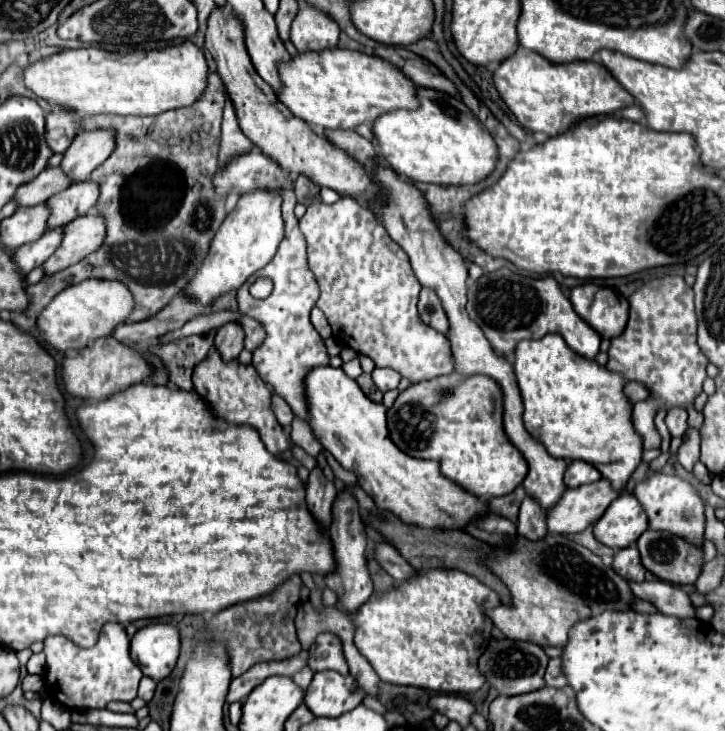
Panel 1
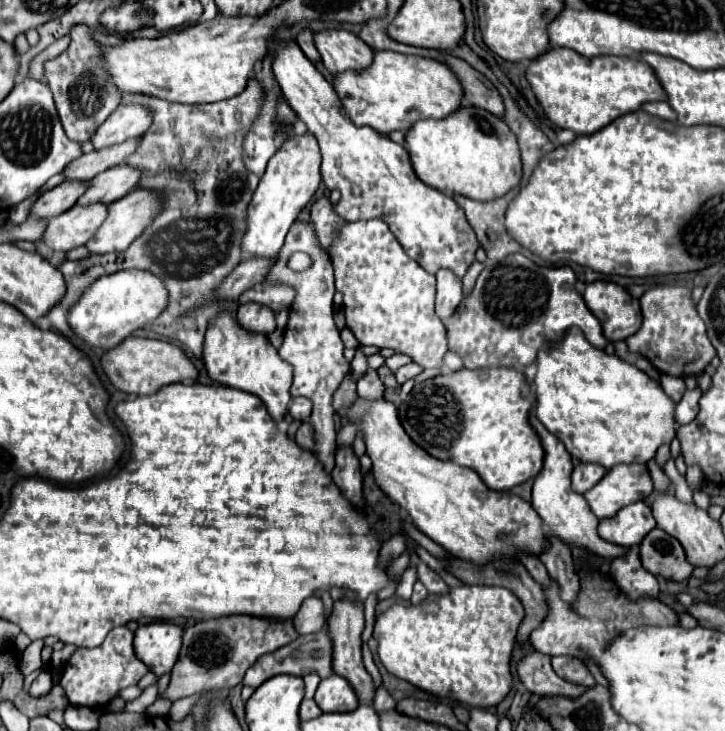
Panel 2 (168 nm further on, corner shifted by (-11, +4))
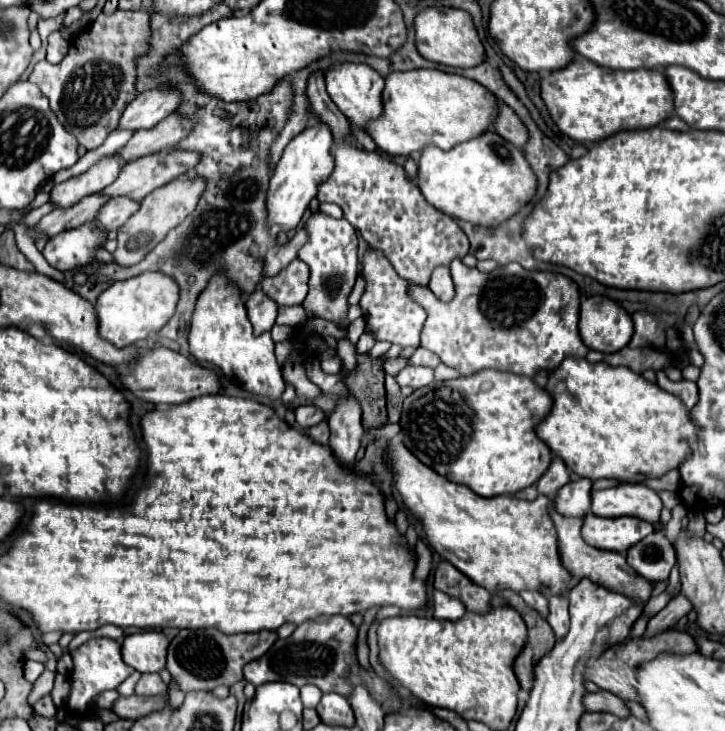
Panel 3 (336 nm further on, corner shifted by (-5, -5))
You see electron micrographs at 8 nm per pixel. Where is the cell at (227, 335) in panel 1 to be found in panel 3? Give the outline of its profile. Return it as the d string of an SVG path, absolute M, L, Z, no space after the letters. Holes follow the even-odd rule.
M255 290L253 294L247 296L245 308L257 336L273 328L275 318L277 318L277 304L269 296L265 296L261 290Z

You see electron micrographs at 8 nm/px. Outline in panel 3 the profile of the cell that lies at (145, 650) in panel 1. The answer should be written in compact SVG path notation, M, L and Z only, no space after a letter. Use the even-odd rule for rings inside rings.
M137 632L123 642L123 660L139 672L161 672L165 668L169 640L163 632Z

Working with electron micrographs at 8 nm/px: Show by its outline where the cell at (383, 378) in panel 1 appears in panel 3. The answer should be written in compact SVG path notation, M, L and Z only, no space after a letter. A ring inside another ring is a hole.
M407 366L395 376L399 386L411 386L411 388L421 388L429 386L433 382L433 370L425 366Z

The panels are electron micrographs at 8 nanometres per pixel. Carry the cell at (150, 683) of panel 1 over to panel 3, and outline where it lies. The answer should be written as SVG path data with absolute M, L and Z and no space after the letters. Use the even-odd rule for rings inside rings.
M133 672L133 674L117 688L117 692L119 692L121 696L131 696L131 694L135 694L135 686L137 686L139 678L141 678L141 672Z

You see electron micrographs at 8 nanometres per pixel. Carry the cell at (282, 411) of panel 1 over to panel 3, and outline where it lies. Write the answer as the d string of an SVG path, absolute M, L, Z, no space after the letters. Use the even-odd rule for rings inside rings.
M305 404L305 406L297 406L295 408L295 420L297 420L297 424L301 428L311 428L311 426L319 424L323 418L325 418L323 412L317 410L315 406L307 406Z

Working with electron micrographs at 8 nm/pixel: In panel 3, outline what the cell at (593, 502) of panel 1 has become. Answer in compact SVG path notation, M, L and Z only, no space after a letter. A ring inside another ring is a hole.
M619 484L607 490L591 492L591 512L603 518L637 516L647 522L657 522L663 504L655 490L645 484Z

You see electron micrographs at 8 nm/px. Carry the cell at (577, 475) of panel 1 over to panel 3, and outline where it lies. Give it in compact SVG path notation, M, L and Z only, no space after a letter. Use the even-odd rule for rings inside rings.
M579 478L567 482L555 498L555 510L563 516L585 516L591 506L591 486L589 478Z

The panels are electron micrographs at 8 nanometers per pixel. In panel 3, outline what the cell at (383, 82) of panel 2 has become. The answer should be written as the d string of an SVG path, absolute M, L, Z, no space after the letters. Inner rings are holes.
M441 70L391 72L385 76L381 102L381 116L365 124L365 130L377 148L391 156L417 154L427 144L449 150L455 144L485 132L493 124L493 114L497 112L495 96L485 86L459 74L447 74Z

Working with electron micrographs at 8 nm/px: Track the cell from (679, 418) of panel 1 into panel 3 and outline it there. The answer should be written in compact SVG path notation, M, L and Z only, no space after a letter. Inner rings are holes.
M663 370L657 372L657 382L663 390L667 390L669 394L681 398L681 402L685 404L687 410L691 410L697 402L697 384L689 382L689 380L679 380L679 382L671 382Z

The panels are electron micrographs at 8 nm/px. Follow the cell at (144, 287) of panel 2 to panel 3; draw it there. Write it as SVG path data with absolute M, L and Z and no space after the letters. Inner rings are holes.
M143 272L135 278L113 282L107 290L99 294L95 302L99 336L117 348L131 346L133 342L159 332L165 326L165 322L173 316L177 300L179 288L175 280L167 278L161 272Z

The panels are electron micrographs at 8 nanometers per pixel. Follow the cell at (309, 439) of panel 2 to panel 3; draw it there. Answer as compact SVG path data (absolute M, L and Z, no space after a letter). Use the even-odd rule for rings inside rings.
M323 420L323 422L319 422L317 426L313 426L313 428L307 428L307 430L303 430L309 438L313 438L313 442L317 442L317 444L327 444L327 440L329 440L329 426L327 426L327 422Z

